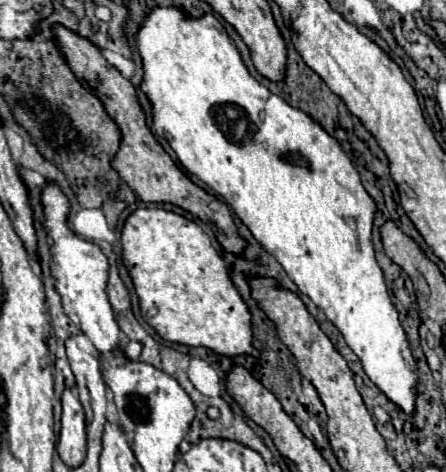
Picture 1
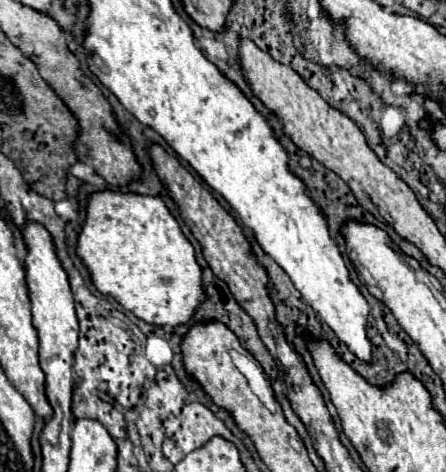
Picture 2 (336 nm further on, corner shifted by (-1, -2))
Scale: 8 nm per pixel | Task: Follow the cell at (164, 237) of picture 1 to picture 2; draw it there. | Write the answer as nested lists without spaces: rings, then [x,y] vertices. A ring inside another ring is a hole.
[[[109,189],[91,193],[87,197],[87,215],[77,237],[77,255],[89,271],[97,291],[113,297],[117,303],[123,305],[123,309],[131,311],[135,317],[151,325],[175,327],[179,323],[185,323],[191,319],[197,305],[201,305],[205,299],[205,289],[201,283],[203,275],[201,267],[195,261],[195,249],[181,233],[179,223],[159,197],[119,193]]]

